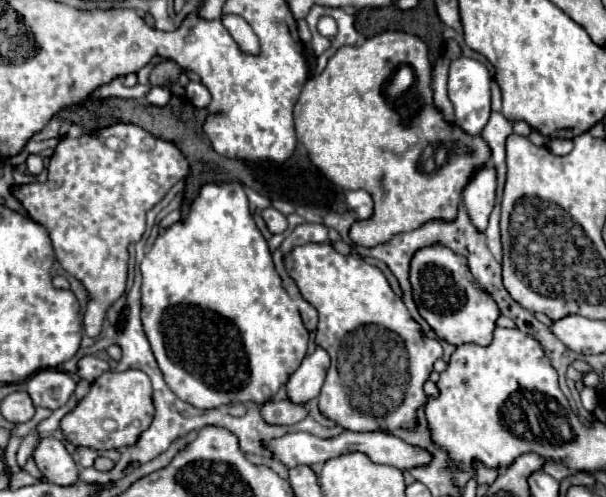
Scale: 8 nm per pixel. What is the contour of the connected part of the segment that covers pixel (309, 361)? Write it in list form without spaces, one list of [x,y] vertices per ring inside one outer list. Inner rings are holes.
[[[317,346],[315,352],[305,356],[301,366],[291,374],[287,382],[289,400],[295,404],[305,404],[311,398],[319,396],[327,366],[329,366],[329,354],[321,346]]]

